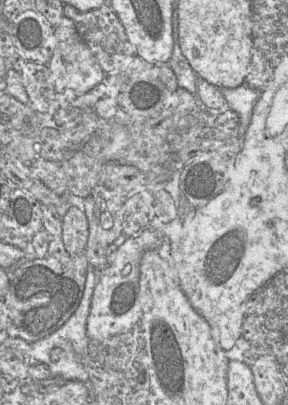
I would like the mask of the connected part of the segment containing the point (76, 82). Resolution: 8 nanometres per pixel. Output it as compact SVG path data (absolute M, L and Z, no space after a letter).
M66 16L61 18L55 26L55 37L55 51L48 65L53 76L56 93L64 92L67 89L72 89L77 93L87 93L105 79L105 72L90 48L81 39L72 19Z

